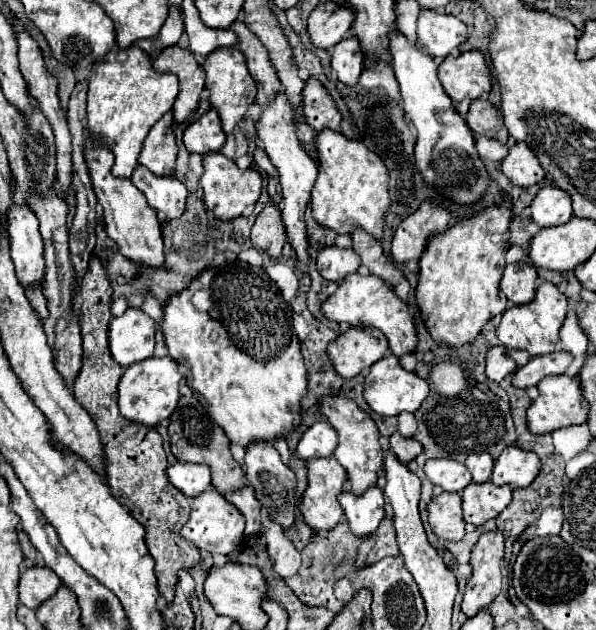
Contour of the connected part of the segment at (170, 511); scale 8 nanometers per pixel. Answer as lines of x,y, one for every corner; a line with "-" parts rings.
91,256
89,268
83,276
79,290
81,296
81,336
83,336
83,366
75,378
73,394
77,402
95,418
101,434
101,444
107,458
107,484
117,502
127,506
133,518
145,528
145,544
155,560
155,576
161,596
171,602
177,572
185,566
193,566
201,560
197,548
185,540
179,532
187,522
189,500
167,482
167,458
163,452
161,436
151,426
141,426
119,414
117,408
117,384
121,378
121,366
115,364
109,352
109,322
111,322
111,282
97,256

